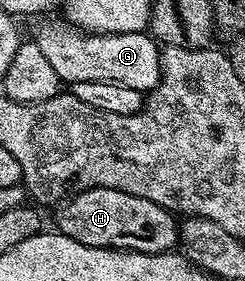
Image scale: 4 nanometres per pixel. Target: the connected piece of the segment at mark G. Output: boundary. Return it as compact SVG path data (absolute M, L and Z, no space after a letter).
M66 23L43 24L33 36L34 43L41 46L49 66L57 70L60 81L70 86L77 82L117 82L121 86L133 86L144 94L159 85L161 48L147 32L133 34L84 34L80 29Z

